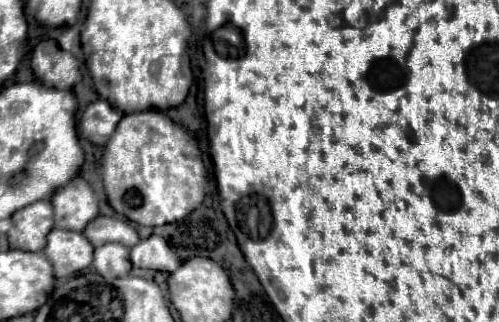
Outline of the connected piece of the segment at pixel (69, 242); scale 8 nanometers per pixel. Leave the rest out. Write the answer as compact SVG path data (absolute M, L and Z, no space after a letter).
M53 229L43 249L45 257L53 263L55 277L67 277L87 269L93 261L93 245L83 233Z

